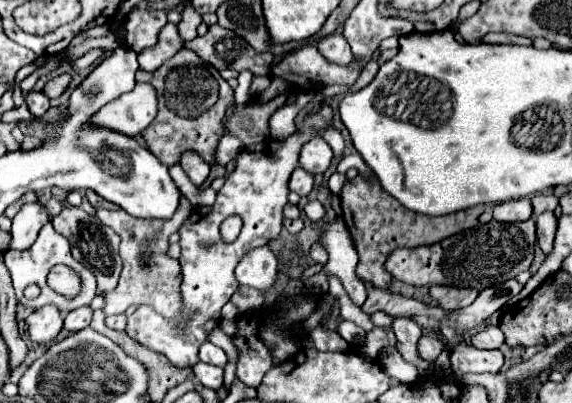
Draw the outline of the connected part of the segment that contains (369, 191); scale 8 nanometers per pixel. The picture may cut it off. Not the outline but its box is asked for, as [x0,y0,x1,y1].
[341,174,485,290]

